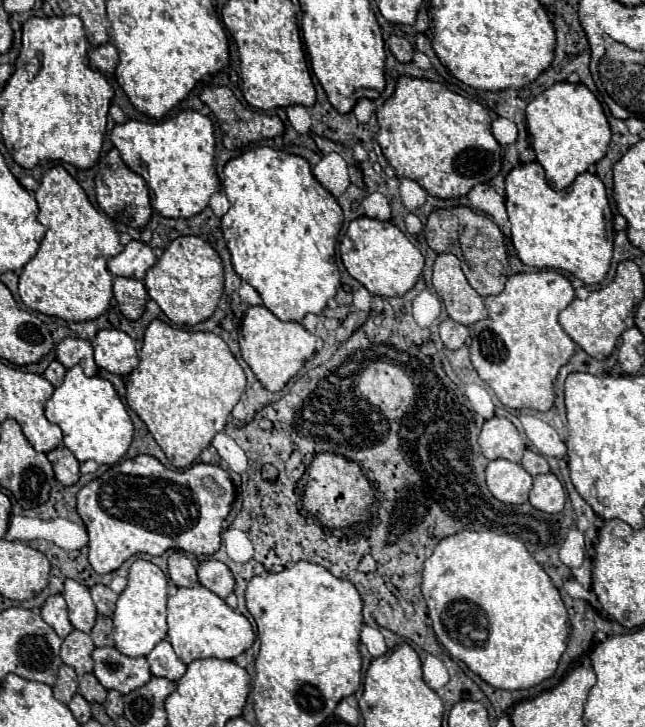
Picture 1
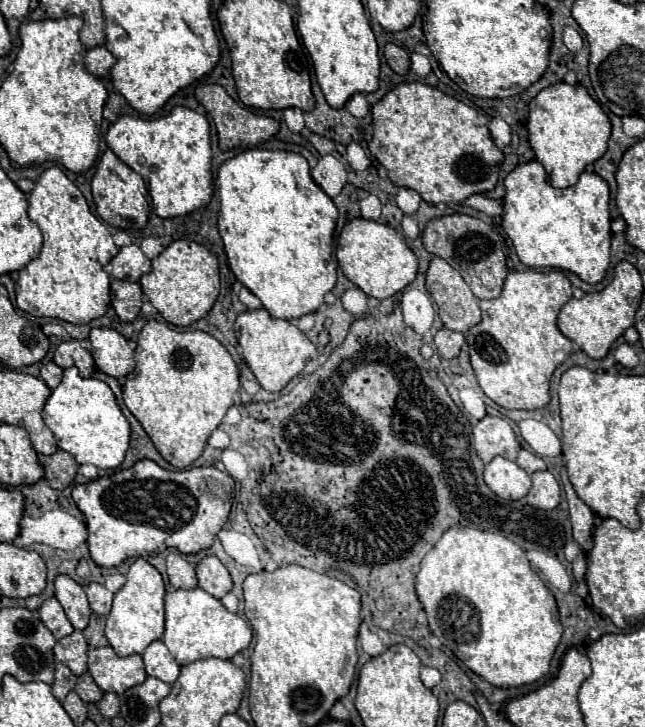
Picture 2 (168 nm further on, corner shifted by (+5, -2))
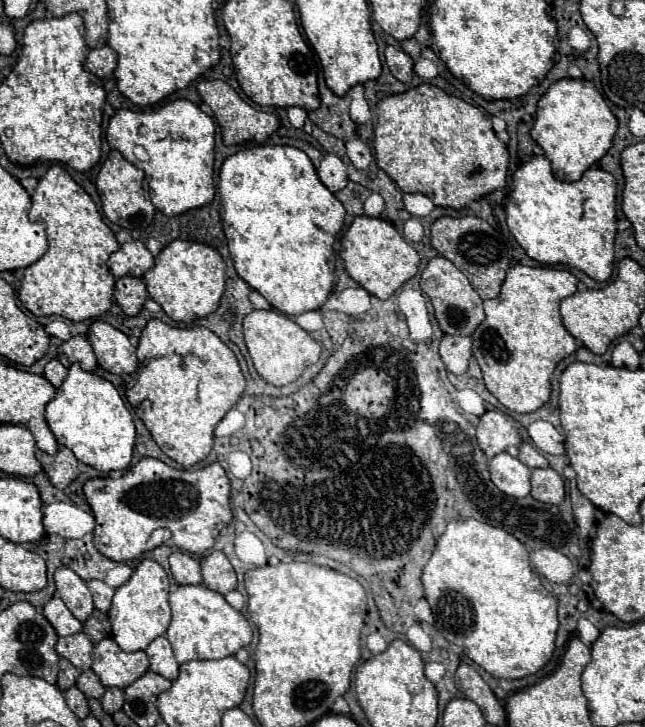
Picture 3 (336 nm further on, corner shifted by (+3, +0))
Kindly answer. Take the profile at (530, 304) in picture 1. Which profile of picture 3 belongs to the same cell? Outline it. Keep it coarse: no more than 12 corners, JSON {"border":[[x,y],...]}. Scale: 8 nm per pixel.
{"border":[[516,264],[485,300],[473,356],[487,390],[535,412],[577,350],[559,302],[577,278]]}

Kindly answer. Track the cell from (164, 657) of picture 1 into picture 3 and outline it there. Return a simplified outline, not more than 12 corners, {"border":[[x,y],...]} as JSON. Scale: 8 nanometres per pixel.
{"border":[[165,636],[155,638],[145,654],[149,670],[171,682],[179,664]]}

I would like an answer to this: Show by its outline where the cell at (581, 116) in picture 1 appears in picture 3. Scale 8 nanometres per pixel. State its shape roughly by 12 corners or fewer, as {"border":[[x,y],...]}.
{"border":[[563,78],[531,138],[575,182],[607,154],[617,118],[593,82]]}

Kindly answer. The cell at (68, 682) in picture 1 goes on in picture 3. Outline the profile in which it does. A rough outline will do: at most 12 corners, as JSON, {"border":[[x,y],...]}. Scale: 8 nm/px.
{"border":[[65,658],[59,660],[59,690],[75,686],[77,670]]}

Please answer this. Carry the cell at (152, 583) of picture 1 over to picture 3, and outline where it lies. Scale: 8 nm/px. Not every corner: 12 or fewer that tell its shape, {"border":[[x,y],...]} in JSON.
{"border":[[145,558],[115,590],[111,636],[145,650],[171,622],[167,572]]}

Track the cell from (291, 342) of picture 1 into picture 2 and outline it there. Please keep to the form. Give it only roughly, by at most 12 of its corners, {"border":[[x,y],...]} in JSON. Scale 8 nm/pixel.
{"border":[[265,308],[239,314],[235,332],[247,366],[279,392],[315,344]]}

